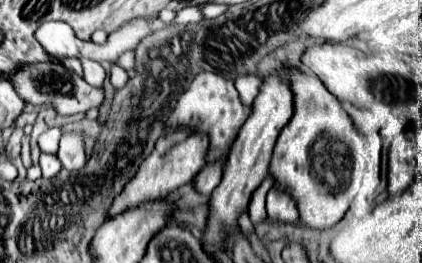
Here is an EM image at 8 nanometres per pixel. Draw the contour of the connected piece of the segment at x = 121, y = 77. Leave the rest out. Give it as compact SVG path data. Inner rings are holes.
M113 63L113 67L111 67L111 75L109 75L109 81L111 81L111 85L119 91L119 89L123 89L125 87L125 83L127 83L127 73L121 69L121 67L117 67L115 63Z

